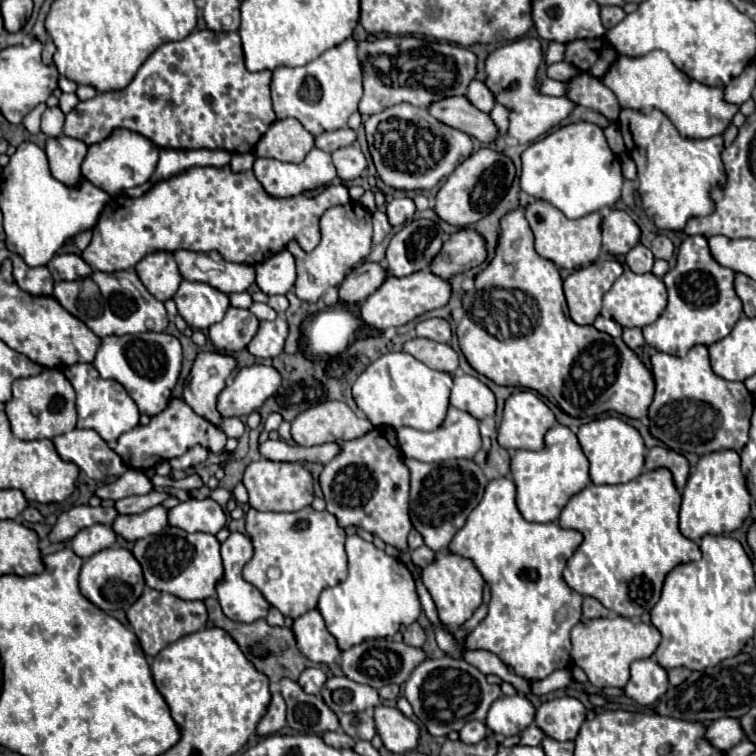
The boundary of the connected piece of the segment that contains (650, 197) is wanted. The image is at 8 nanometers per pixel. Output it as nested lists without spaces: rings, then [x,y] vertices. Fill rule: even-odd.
[[[623,107],[619,113],[617,127],[623,133],[625,147],[637,165],[639,197],[649,219],[653,219],[657,227],[679,231],[689,217],[701,217],[713,211],[709,191],[711,187],[725,181],[725,171],[721,163],[723,137],[683,137],[659,109],[643,113]]]

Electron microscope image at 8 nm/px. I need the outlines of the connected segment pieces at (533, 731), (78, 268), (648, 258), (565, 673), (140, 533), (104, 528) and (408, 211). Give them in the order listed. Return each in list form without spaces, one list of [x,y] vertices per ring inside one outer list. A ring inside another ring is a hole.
[[[531,723],[523,733],[521,733],[521,745],[539,745],[541,743],[541,739],[545,737],[545,733],[535,725],[535,723]]]
[[[63,253],[63,255],[55,255],[49,263],[47,263],[55,283],[59,281],[77,281],[83,277],[89,277],[93,273],[93,269],[75,253]]]
[[[635,245],[629,253],[627,253],[627,267],[633,273],[647,273],[653,267],[653,253],[645,247],[645,245]]]
[[[557,669],[555,673],[551,673],[551,677],[545,677],[541,681],[533,681],[531,685],[531,691],[535,695],[547,695],[551,691],[557,691],[557,689],[565,689],[573,683],[573,675],[569,669]]]
[[[157,505],[141,515],[119,515],[113,521],[113,529],[117,535],[121,535],[125,541],[137,541],[149,535],[159,533],[167,525],[167,509]]]
[[[93,525],[93,527],[87,527],[83,531],[79,531],[73,541],[71,541],[71,549],[87,559],[91,555],[95,555],[97,551],[103,551],[107,547],[111,547],[115,543],[115,533],[109,525]]]
[[[399,197],[387,203],[387,217],[391,225],[405,225],[407,221],[413,219],[413,213],[415,213],[415,203],[411,197]]]

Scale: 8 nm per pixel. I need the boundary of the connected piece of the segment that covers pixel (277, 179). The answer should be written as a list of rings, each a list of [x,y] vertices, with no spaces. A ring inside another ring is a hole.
[[[313,147],[305,161],[293,165],[293,163],[281,163],[277,159],[255,159],[255,165],[253,165],[253,173],[257,177],[257,181],[263,185],[263,189],[273,195],[273,197],[291,197],[291,195],[299,195],[303,191],[309,191],[309,189],[315,189],[319,185],[329,185],[335,177],[337,177],[337,171],[335,171],[335,165],[333,165],[333,159],[327,151],[323,149],[317,149]]]

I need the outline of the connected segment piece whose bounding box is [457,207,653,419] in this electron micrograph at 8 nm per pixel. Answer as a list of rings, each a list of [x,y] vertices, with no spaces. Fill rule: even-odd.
[[[515,209],[501,217],[501,233],[495,247],[495,257],[491,263],[475,277],[475,293],[467,293],[463,297],[463,319],[457,325],[459,347],[469,361],[469,365],[491,379],[497,385],[507,387],[525,387],[541,393],[553,405],[563,409],[571,417],[595,417],[605,411],[615,411],[627,415],[631,419],[639,419],[647,415],[647,409],[653,401],[653,375],[639,361],[639,357],[623,343],[623,339],[613,339],[607,333],[597,331],[595,327],[583,327],[571,321],[567,313],[567,301],[563,295],[563,279],[553,261],[547,261],[537,255],[533,247],[533,233],[523,217],[523,209]],[[491,287],[497,289],[519,289],[535,299],[541,311],[541,319],[533,325],[533,331],[527,335],[515,337],[507,325],[507,317],[497,315],[497,311],[483,311],[483,297],[477,297],[479,291],[487,291]]]

